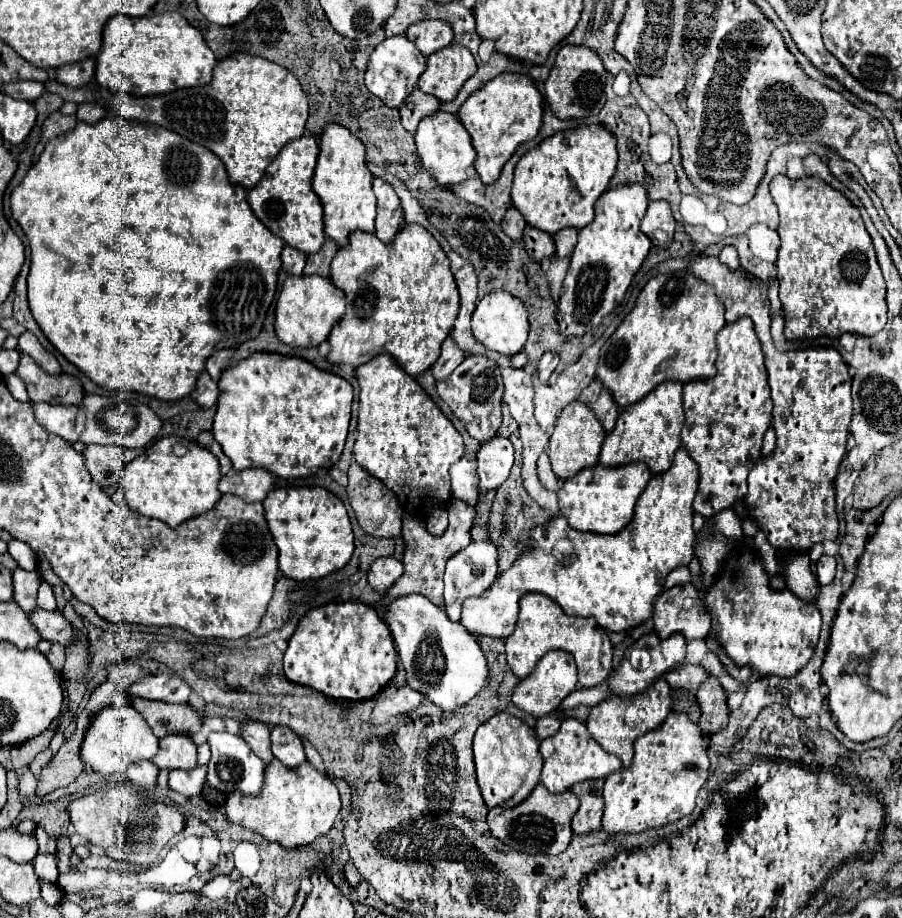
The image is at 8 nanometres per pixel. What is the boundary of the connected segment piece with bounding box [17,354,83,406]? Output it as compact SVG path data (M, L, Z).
M21 354L21 362L17 368L17 374L23 378L29 400L31 402L49 402L49 404L81 404L83 388L81 382L71 374L59 374L51 376L43 372L33 358Z

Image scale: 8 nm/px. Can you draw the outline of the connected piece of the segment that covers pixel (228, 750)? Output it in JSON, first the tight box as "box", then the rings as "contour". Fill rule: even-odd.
{"box":[207,732,265,794],"contour":[[[213,732],[209,734],[209,746],[211,746],[211,760],[207,764],[207,784],[223,794],[229,794],[233,790],[241,790],[245,794],[257,794],[263,786],[263,770],[265,762],[257,758],[251,748],[243,742],[241,736],[229,734],[229,732]]]}

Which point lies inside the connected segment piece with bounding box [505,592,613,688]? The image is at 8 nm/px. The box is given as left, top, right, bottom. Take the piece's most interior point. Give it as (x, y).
(542, 626)

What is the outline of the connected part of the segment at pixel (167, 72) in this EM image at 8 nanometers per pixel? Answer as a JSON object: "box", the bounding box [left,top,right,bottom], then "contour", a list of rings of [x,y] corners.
{"box":[95,12,217,94],"contour":[[[151,12],[143,18],[117,14],[105,24],[103,30],[103,46],[97,56],[95,82],[112,94],[167,94],[181,88],[209,84],[215,62],[217,60],[199,30],[195,30],[179,12]]]}

